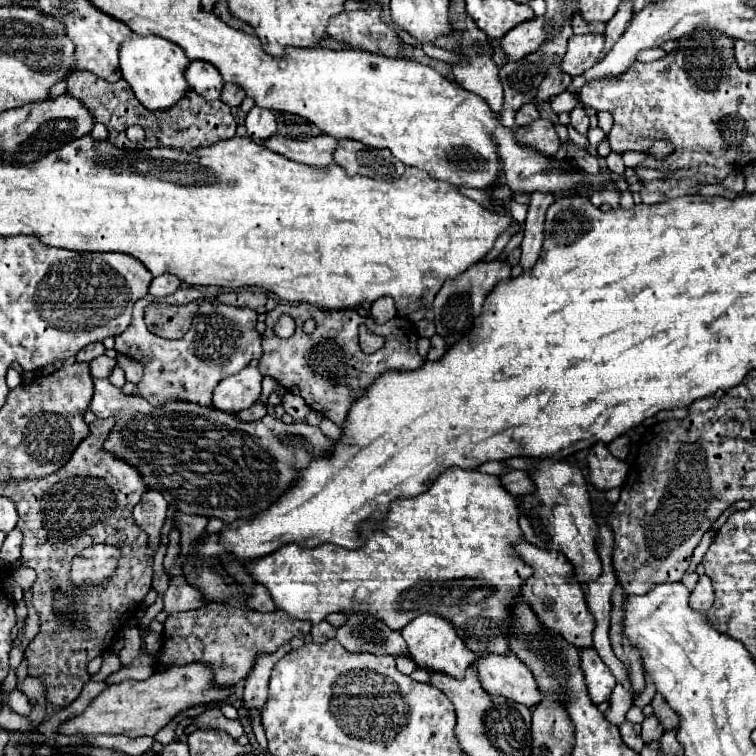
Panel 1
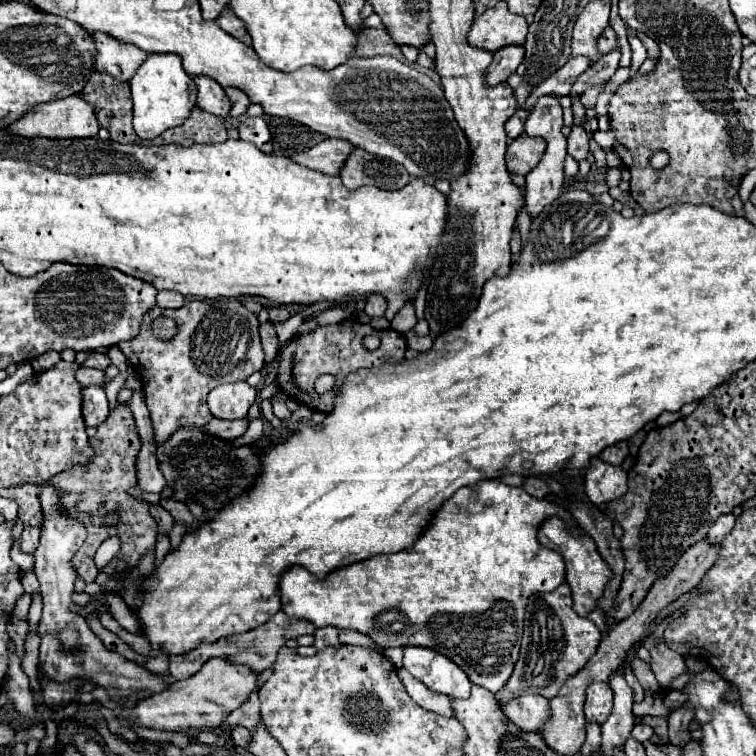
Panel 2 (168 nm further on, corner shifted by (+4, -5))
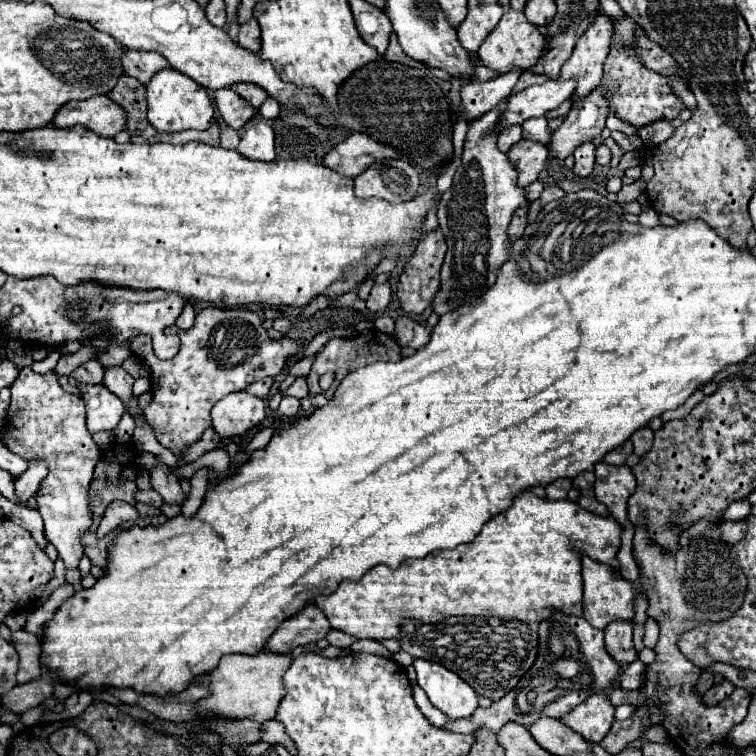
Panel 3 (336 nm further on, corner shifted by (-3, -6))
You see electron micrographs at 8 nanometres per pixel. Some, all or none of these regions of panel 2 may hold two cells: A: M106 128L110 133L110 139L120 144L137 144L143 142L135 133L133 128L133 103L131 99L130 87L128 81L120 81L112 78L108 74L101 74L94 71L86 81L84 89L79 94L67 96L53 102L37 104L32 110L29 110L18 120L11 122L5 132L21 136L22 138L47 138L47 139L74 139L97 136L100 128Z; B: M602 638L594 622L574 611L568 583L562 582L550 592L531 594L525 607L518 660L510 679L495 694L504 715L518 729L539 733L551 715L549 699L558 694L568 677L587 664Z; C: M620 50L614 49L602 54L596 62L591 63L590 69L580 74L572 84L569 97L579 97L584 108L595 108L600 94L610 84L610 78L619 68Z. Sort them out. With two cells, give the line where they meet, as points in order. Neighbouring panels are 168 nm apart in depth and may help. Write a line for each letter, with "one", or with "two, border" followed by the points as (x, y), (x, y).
A: two, border (79, 94), (92, 107), (100, 127)
B: two, border (497, 699), (506, 700), (512, 698), (518, 692), (525, 691), (532, 691), (548, 699)
C: two, border (609, 79), (589, 86), (579, 97)

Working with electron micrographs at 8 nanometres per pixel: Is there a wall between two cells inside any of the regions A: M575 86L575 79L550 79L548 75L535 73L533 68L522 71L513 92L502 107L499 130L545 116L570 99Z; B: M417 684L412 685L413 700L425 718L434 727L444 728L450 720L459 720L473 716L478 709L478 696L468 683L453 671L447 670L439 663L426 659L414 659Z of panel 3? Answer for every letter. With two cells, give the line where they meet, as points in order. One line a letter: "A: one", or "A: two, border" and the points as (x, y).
A: two, border (550, 79), (533, 84), (517, 92), (512, 92)
B: two, border (417, 682), (428, 699), (451, 719)

